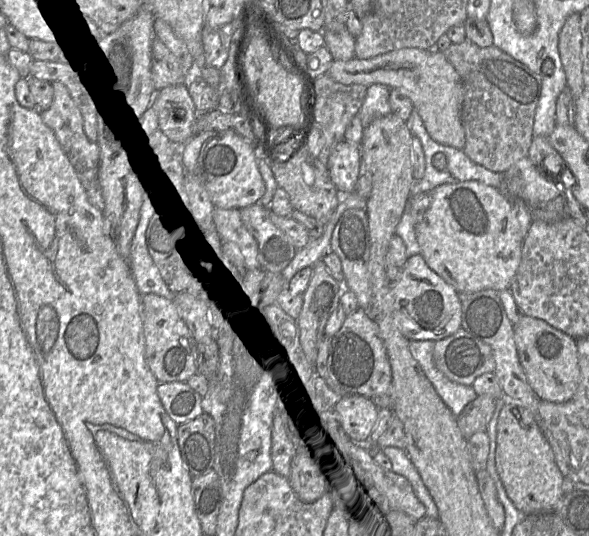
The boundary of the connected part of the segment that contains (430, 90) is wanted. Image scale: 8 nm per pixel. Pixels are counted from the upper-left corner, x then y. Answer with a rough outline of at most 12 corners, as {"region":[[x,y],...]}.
{"region":[[443,52],[334,60],[344,85],[404,90],[434,141],[464,149],[463,85]]}

